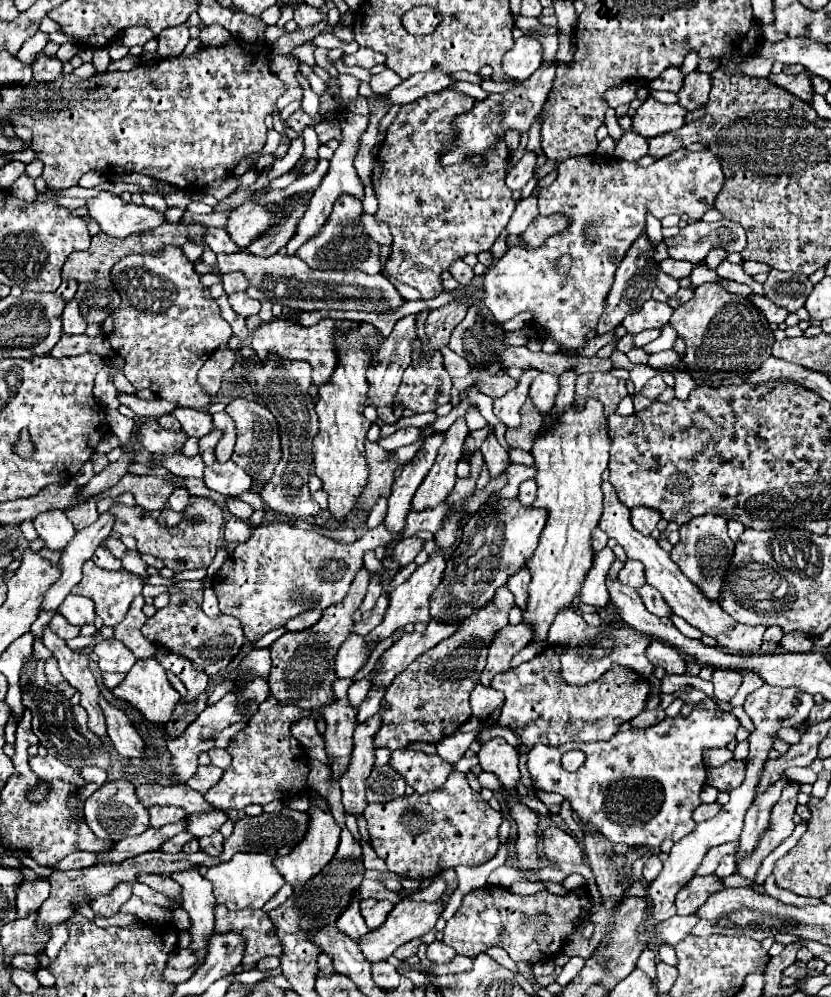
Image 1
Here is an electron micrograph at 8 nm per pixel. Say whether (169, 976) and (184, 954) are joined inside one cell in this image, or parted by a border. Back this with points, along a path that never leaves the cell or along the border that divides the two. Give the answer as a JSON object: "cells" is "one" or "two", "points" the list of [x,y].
{"cells":"two","points":[[167,967],[176,968],[177,970],[186,970],[186,968],[192,967]]}

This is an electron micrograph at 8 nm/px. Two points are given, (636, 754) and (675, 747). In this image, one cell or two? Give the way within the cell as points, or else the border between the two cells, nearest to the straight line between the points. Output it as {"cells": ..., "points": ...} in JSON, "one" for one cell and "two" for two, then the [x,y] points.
{"cells":"one","points":[[653,745]]}

